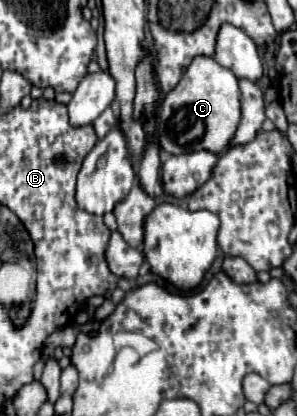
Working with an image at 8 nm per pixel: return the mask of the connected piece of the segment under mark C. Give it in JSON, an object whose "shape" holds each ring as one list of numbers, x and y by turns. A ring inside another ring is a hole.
{"shape":[[195,56,179,84,165,94,159,110,159,144,169,154,209,150,219,154,227,148,241,118,239,86,231,70,209,56]]}

